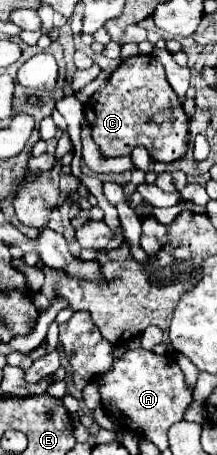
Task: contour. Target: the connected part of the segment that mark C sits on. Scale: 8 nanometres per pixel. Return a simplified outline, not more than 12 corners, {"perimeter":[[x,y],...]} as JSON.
{"perimeter":[[152,55],[84,103],[104,157],[188,149],[188,117]]}

